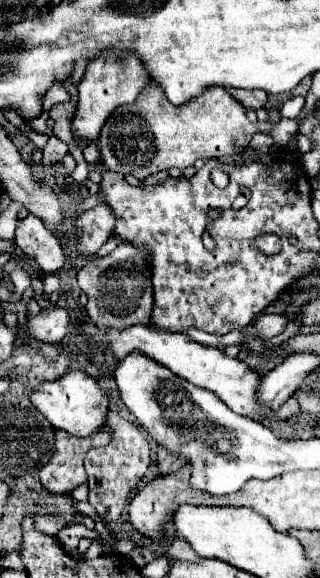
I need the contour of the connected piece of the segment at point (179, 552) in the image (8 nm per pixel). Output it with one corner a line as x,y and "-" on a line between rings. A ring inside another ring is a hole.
175,539
169,547
169,559
187,559
187,561
201,561
201,557
191,549
185,539

